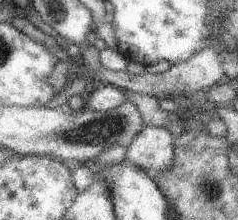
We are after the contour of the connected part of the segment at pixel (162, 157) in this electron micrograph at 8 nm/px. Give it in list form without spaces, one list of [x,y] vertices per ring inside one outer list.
[[[144,126],[127,145],[124,160],[142,168],[154,179],[156,174],[170,167],[173,139],[164,126]]]

